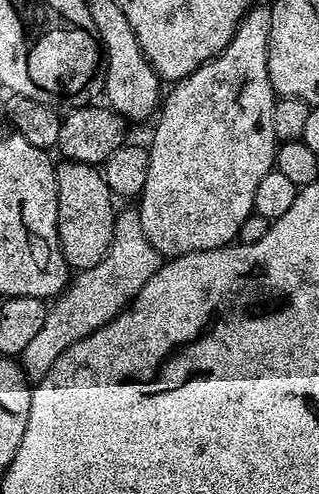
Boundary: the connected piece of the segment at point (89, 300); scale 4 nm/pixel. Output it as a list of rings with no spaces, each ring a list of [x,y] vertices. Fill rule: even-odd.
[[[119,210],[114,217],[114,236],[100,265],[92,265],[92,269],[77,272],[69,280],[66,290],[49,304],[44,317],[44,329],[36,333],[24,356],[27,376],[34,381],[41,379],[48,369],[52,369],[52,365],[56,365],[64,349],[88,337],[105,323],[112,322],[131,299],[137,297],[148,277],[152,277],[152,273],[156,273],[163,262],[163,256],[159,255],[144,233],[137,210]]]

